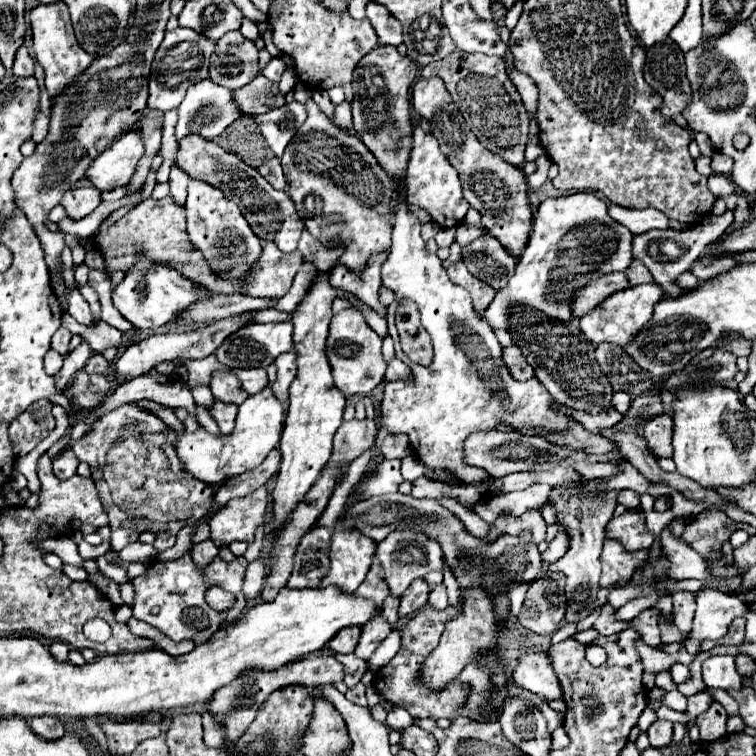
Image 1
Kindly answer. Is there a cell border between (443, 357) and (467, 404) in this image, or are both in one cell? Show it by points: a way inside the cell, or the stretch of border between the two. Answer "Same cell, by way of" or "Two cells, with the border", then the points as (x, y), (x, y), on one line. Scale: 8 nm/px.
Same cell, by way of (465, 388), (468, 400)

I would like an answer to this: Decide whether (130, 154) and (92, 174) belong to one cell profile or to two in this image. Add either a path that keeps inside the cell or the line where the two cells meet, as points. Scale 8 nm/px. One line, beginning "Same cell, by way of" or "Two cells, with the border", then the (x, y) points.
Same cell, by way of (111, 159)

